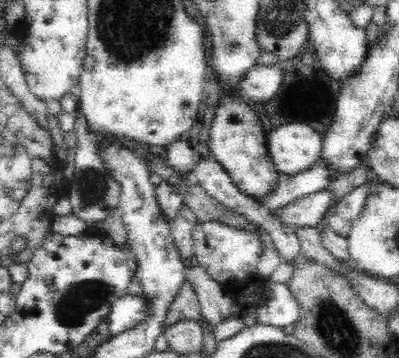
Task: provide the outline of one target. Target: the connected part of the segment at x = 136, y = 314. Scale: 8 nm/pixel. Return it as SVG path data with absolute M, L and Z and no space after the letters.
M126 293L111 303L106 322L111 336L114 337L123 331L132 329L136 323L144 319L144 296L135 296Z

